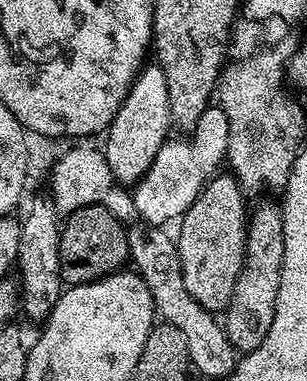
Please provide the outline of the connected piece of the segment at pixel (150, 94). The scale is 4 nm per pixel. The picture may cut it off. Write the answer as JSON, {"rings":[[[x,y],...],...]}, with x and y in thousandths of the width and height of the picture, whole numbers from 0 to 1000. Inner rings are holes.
{"rings":[[[485,163],[433,202],[414,257],[401,257],[375,310],[355,323],[336,357],[342,423],[384,486],[443,486],[466,457],[479,457],[492,425],[505,425],[505,404],[518,404],[554,354],[550,336],[557,339],[557,318],[544,268],[544,205],[521,171]]]}

